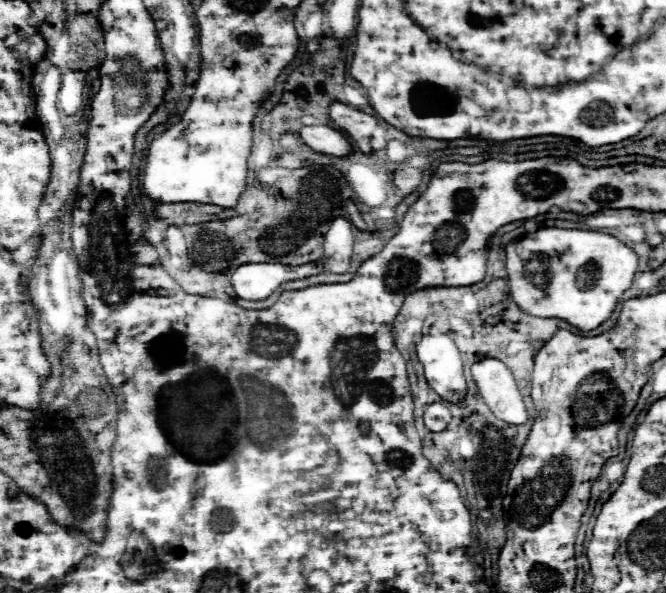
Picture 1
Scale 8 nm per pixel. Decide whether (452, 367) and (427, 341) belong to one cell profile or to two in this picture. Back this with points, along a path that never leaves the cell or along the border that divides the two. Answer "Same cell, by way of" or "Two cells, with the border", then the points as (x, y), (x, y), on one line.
Same cell, by way of (438, 355)

